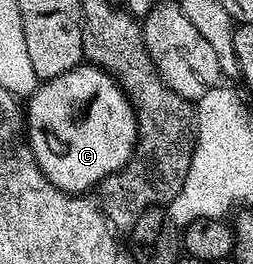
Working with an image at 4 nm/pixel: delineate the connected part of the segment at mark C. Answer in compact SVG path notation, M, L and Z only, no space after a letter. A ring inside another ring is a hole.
M81 65L41 82L32 92L26 103L26 138L44 176L62 181L64 190L69 193L88 193L92 186L95 188L109 177L119 176L132 160L138 138L136 110L124 94L123 86L105 68Z

